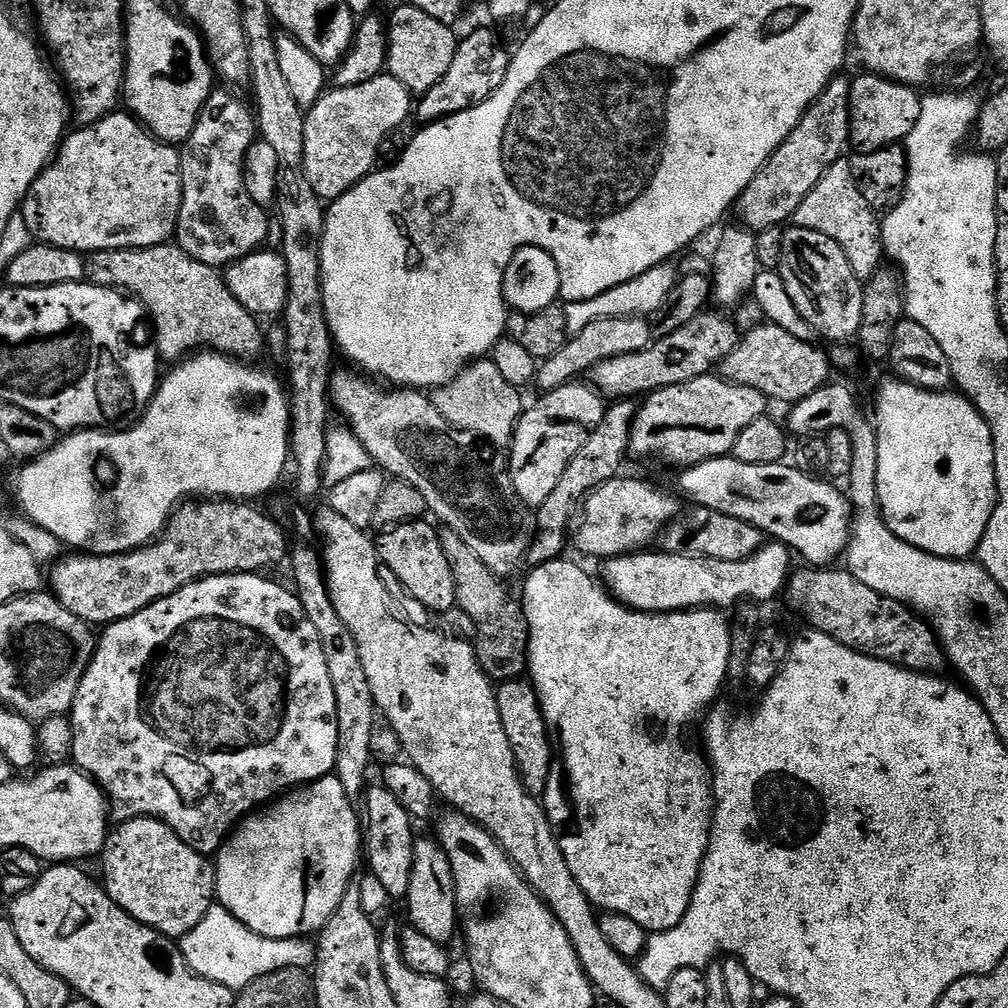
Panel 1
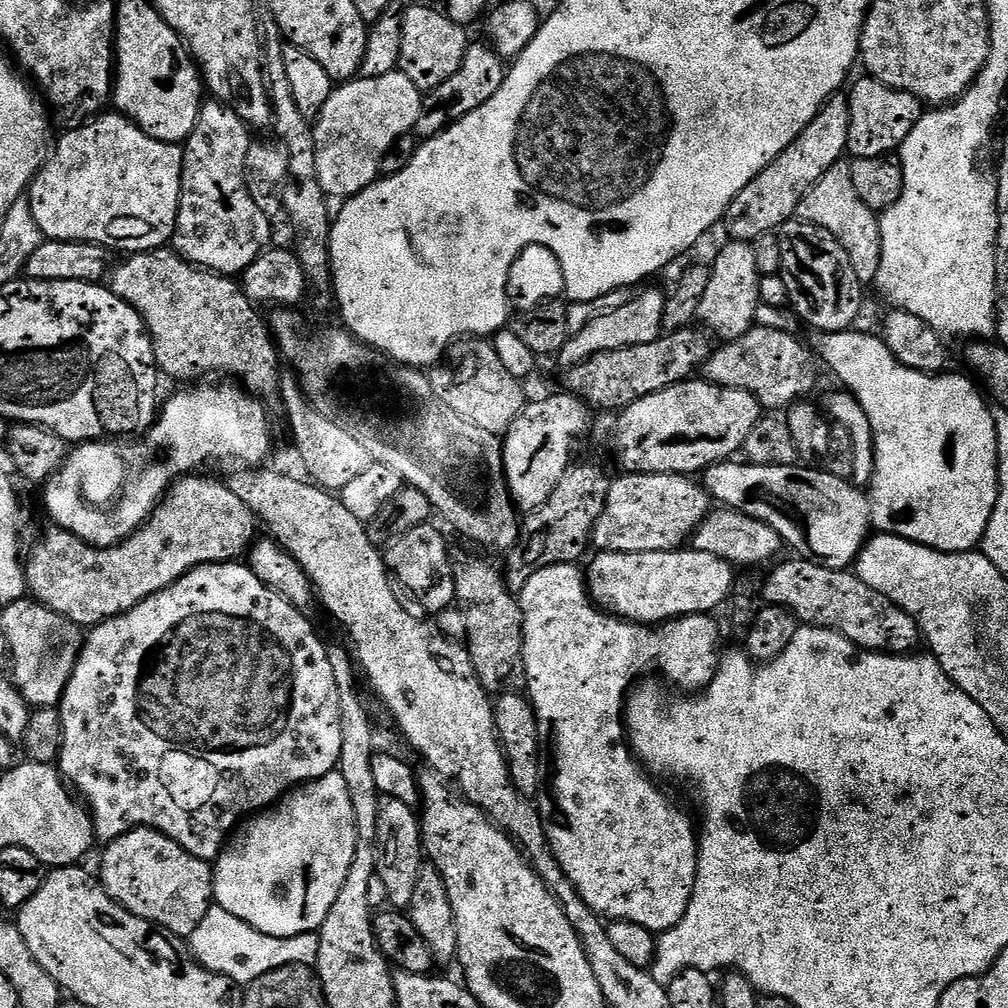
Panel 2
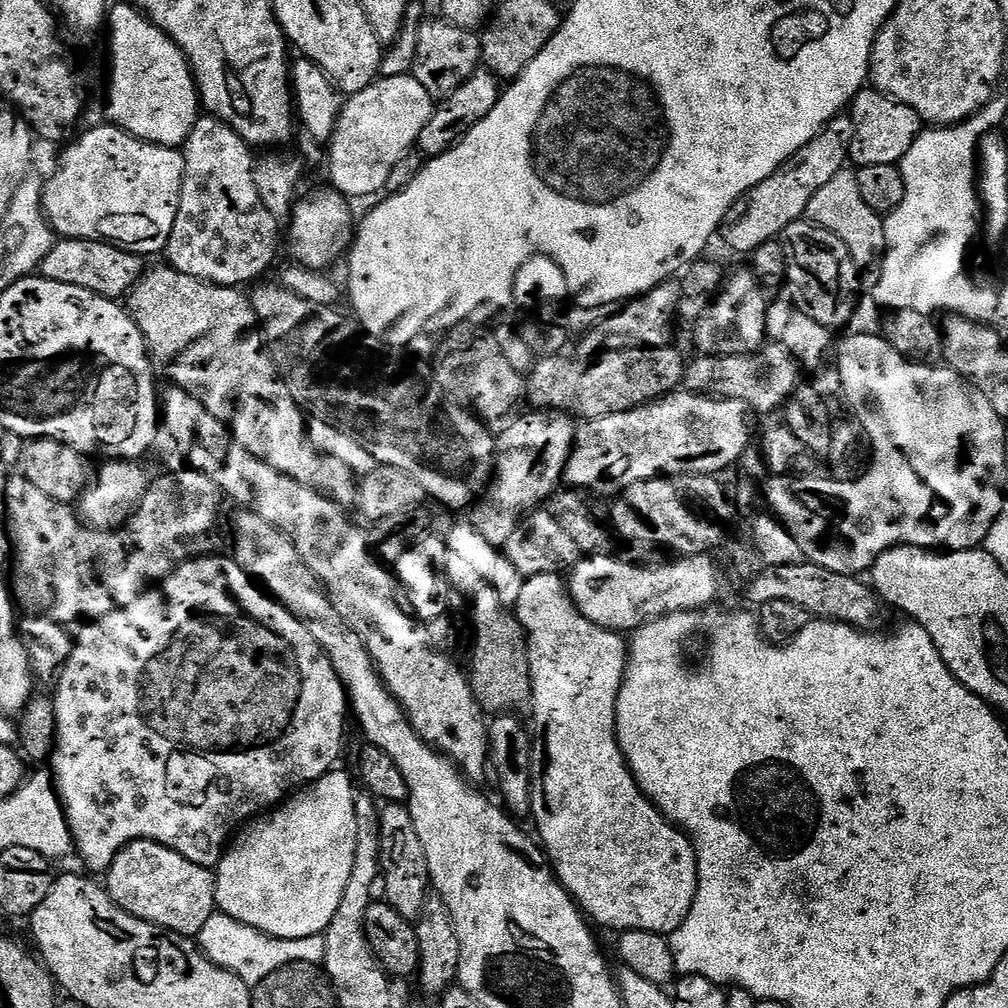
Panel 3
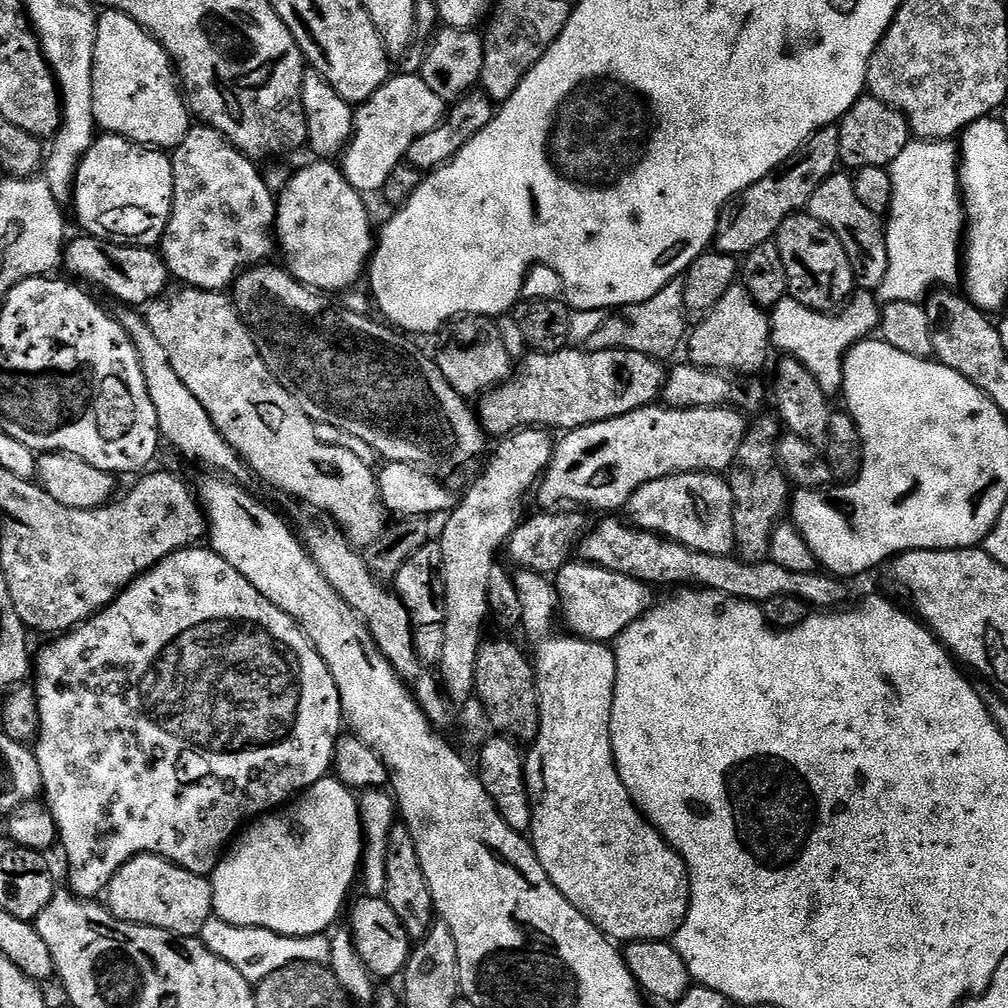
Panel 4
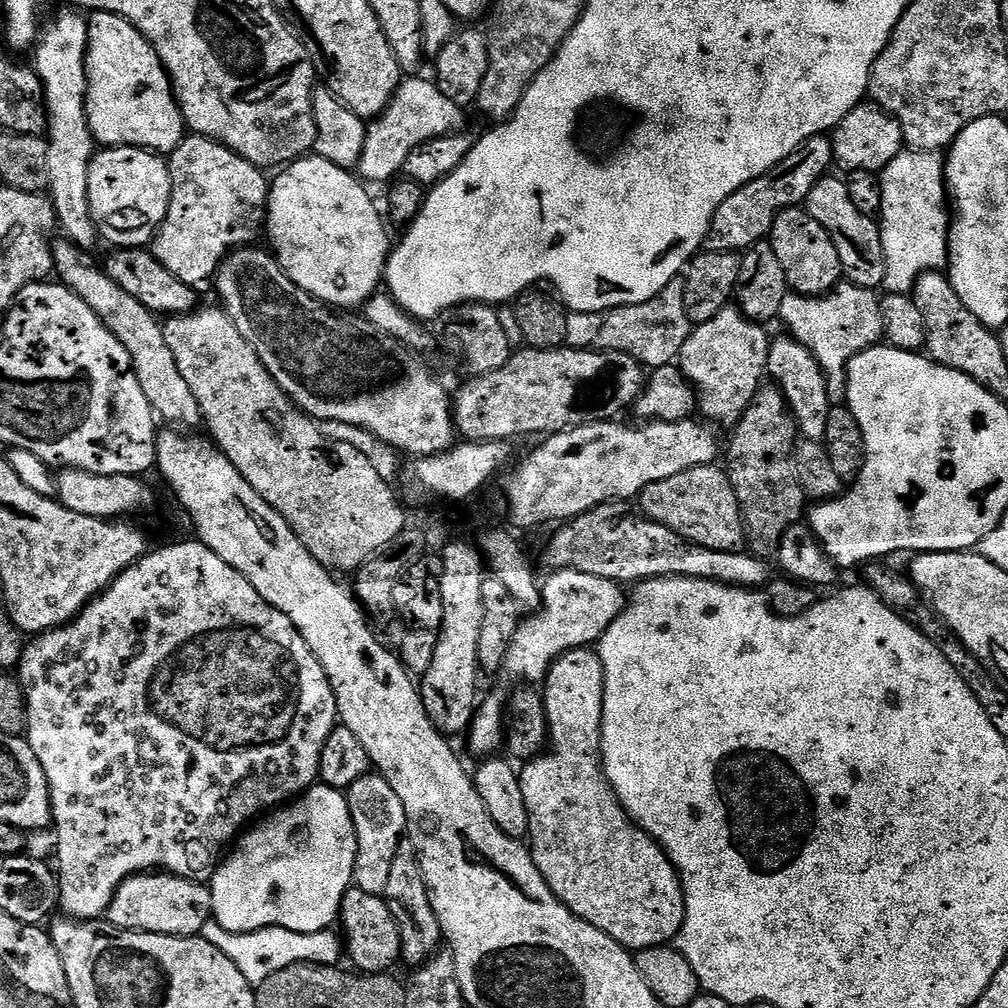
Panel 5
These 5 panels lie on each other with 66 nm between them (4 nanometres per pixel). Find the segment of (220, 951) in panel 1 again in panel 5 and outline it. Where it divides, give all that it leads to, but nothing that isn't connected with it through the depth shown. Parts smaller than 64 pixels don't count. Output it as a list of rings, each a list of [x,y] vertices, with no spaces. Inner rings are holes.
[[[213,918],[209,920],[202,935],[205,940],[218,946],[218,950],[222,950],[222,954],[226,954],[226,958],[230,958],[230,962],[234,962],[234,966],[238,966],[238,970],[242,970],[248,983],[253,986],[266,982],[266,978],[270,978],[270,974],[291,964],[335,965],[337,963],[338,936],[332,930],[302,934],[273,926],[257,932],[231,932]]]

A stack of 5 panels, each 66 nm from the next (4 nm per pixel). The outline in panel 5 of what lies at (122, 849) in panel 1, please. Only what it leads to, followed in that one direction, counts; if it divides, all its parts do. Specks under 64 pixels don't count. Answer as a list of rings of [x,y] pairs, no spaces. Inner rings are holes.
[[[153,870],[127,876],[114,894],[106,913],[108,923],[131,932],[167,936],[199,936],[213,919],[212,889],[207,883]]]

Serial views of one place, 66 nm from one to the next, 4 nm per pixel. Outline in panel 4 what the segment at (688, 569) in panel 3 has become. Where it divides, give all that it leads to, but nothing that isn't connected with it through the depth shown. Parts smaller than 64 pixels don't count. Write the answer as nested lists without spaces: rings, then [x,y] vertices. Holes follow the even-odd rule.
[[[572,560],[564,564],[554,578],[560,614],[567,626],[576,634],[588,638],[593,643],[609,643],[615,641],[617,636],[624,632],[626,626],[632,624],[647,611],[651,605],[651,592],[647,585],[640,580],[632,579],[628,575],[618,574],[616,571],[606,570],[594,564],[586,564],[581,560]]]

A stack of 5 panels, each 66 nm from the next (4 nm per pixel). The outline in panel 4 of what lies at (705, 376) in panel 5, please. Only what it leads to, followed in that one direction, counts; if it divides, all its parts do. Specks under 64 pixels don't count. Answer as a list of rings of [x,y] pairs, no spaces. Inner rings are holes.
[[[737,282],[718,298],[718,302],[708,312],[703,313],[700,325],[696,329],[691,329],[690,335],[686,340],[686,352],[690,355],[691,363],[702,366],[703,368],[715,368],[725,374],[739,374],[741,377],[748,378],[753,374],[760,374],[764,368],[764,363],[768,360],[770,345],[772,342],[772,321],[769,313],[765,309],[759,308],[750,298],[750,290],[746,290],[743,283]]]

